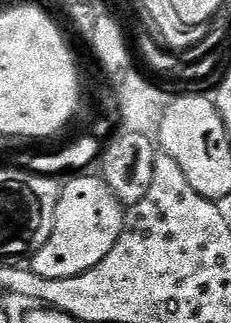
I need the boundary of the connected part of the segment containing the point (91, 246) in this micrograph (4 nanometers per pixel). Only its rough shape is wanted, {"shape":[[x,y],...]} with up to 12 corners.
{"shape":[[103,176],[63,182],[53,233],[30,258],[70,279],[110,255],[125,206]]}

